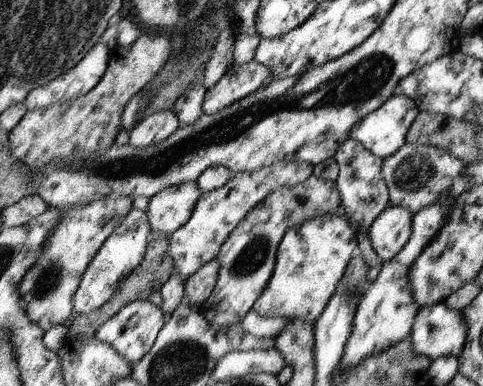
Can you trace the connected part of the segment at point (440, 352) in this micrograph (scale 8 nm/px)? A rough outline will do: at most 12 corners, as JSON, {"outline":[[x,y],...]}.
{"outline":[[446,302],[419,308],[410,335],[430,360],[460,359],[467,343],[461,311]]}

